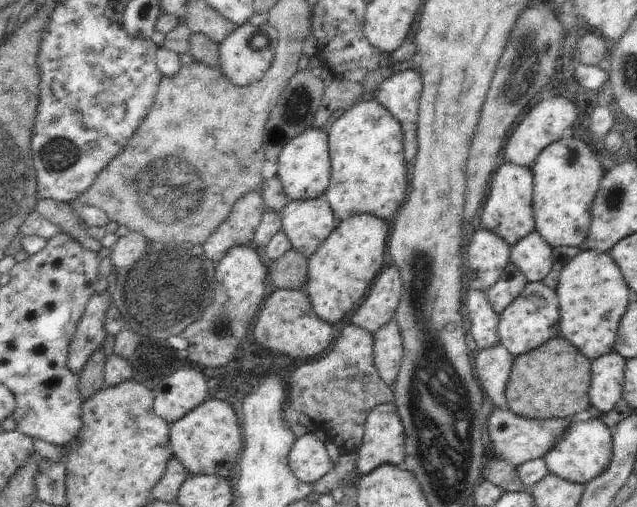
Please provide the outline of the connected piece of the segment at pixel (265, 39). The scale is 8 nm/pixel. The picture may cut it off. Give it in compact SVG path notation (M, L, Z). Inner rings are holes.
M247 22L236 27L227 38L219 43L220 68L224 76L236 86L248 86L259 82L272 65L278 43L277 29L265 22L255 25Z

